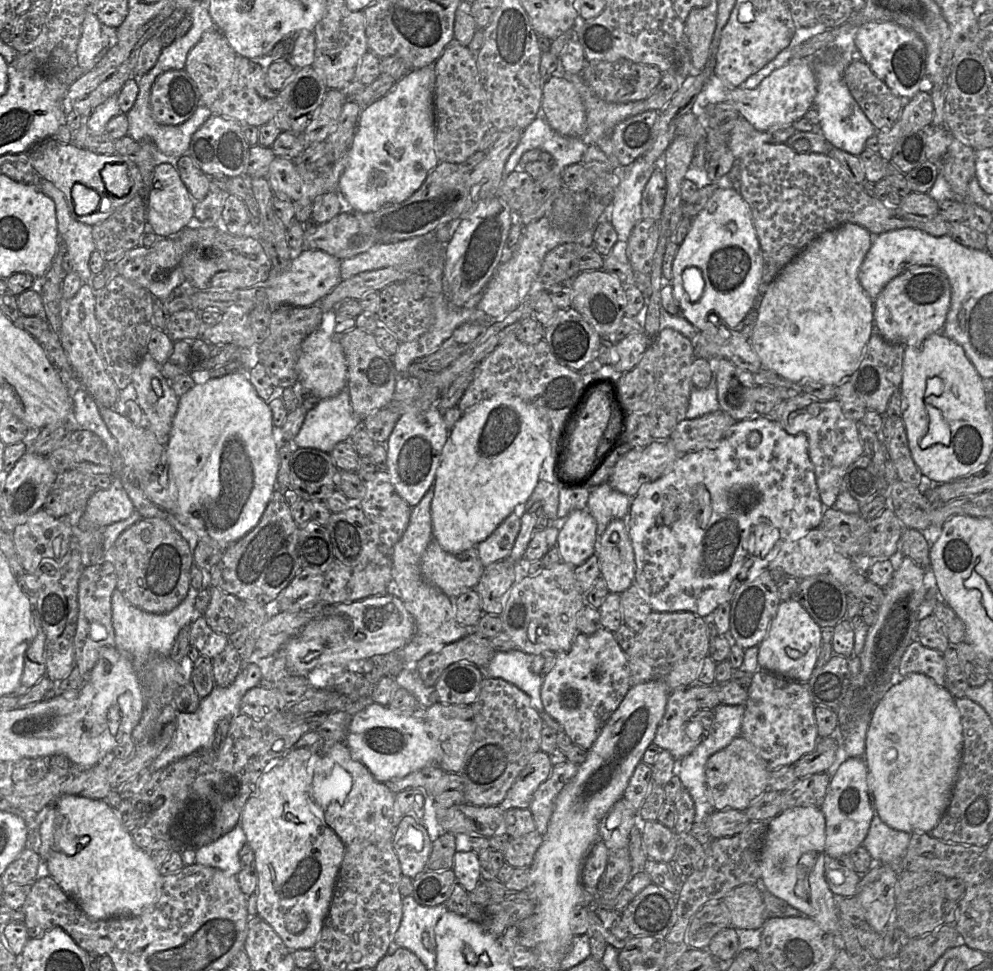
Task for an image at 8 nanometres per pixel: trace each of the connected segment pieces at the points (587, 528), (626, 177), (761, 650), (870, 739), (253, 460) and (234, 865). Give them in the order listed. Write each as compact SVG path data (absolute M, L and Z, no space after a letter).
M574 510L566 517L556 541L562 562L580 566L596 549L597 524L587 511Z
M643 157L623 168L614 169L619 176L619 185L615 190L613 202L608 206L608 220L618 235L618 240L627 242L633 228L643 220L641 200L643 191L654 170L659 167L664 172L663 158L659 164L647 163Z
M796 600L781 601L768 633L758 645L758 663L761 670L797 682L806 683L816 667L822 644L822 628Z
M925 674L898 677L874 708L866 734L867 786L873 796L875 813L892 829L909 834L929 833L948 809L962 752L961 717L951 693Z
M242 371L227 374L219 378L209 378L202 384L195 384L182 395L179 398L178 409L172 422L169 440L165 445L167 465L177 487L176 519L191 529L199 540L208 544L217 544L221 548L227 548L254 529L261 520L272 494L276 490L276 480L280 464L279 449L285 443L285 441L279 438L280 429L273 426L273 415L268 402L259 397L256 389Z
M239 821L231 831L198 847L196 863L218 868L229 875L237 875L242 869L239 851L246 842L246 835Z

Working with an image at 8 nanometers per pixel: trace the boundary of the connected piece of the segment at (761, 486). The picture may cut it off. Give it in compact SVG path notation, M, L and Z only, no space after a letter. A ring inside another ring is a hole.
M754 416L736 422L714 448L679 454L665 474L653 482L642 484L636 495L631 498L630 511L623 521L634 550L636 564L634 584L654 612L692 612L699 617L705 617L713 613L719 605L731 602L740 586L767 570L771 560L785 544L797 541L811 530L818 528L824 509L816 484L814 465L809 457L806 435L790 435L775 419L763 416ZM752 431L761 434L761 442L756 448L750 448L747 442Z

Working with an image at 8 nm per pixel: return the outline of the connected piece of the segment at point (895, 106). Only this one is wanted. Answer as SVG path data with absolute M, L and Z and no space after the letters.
M854 59L843 77L851 96L877 130L891 126L899 118L904 100L894 94L863 60Z

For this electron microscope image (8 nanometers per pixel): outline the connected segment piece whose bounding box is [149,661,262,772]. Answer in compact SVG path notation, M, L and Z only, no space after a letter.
M245 661L242 669L237 675L236 679L233 683L227 687L219 687L214 685L211 693L207 695L205 698L201 699L199 707L194 712L177 712L177 727L175 734L172 738L172 741L169 745L161 752L161 754L154 759L154 761L149 766L151 772L162 769L169 765L172 762L177 761L191 753L200 750L200 749L210 749L213 747L217 747L219 745L214 746L214 731L217 723L222 719L232 719L237 714L241 713L241 700L246 692L262 683L262 668L259 663L256 661Z

